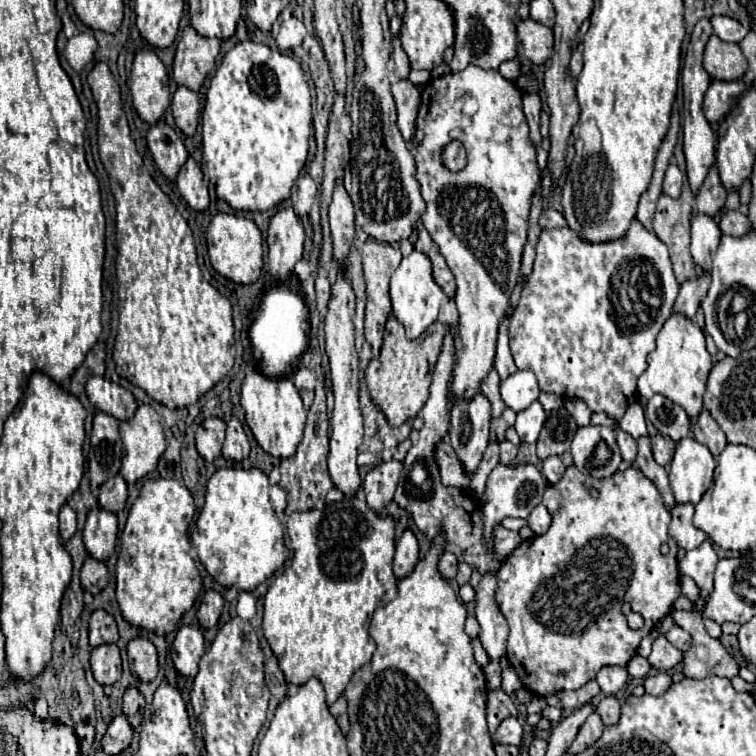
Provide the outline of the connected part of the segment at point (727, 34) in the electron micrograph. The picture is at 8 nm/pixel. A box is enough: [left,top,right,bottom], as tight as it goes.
[710,16,748,44]

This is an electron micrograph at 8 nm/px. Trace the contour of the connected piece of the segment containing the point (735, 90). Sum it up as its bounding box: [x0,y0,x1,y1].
[702,82,746,124]

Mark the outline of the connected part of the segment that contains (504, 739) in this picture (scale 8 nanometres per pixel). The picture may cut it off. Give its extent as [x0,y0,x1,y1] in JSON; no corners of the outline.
[492,718,522,746]

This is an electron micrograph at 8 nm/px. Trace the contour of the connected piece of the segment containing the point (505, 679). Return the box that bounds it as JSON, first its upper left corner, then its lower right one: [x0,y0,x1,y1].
[502,666,520,694]

